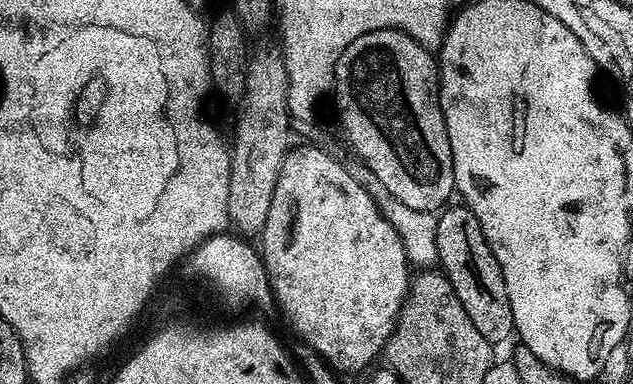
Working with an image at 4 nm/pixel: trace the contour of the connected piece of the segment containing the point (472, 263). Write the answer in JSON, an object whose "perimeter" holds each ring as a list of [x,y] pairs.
{"perimeter":[[[465,206],[451,207],[444,207],[437,216],[438,267],[449,278],[457,298],[461,298],[461,306],[465,306],[465,314],[469,314],[473,326],[477,326],[481,338],[485,338],[492,346],[499,346],[502,340],[509,339],[515,332],[513,306],[509,306],[509,294],[505,290],[501,266],[493,250],[489,250],[489,242],[473,210]]]}

